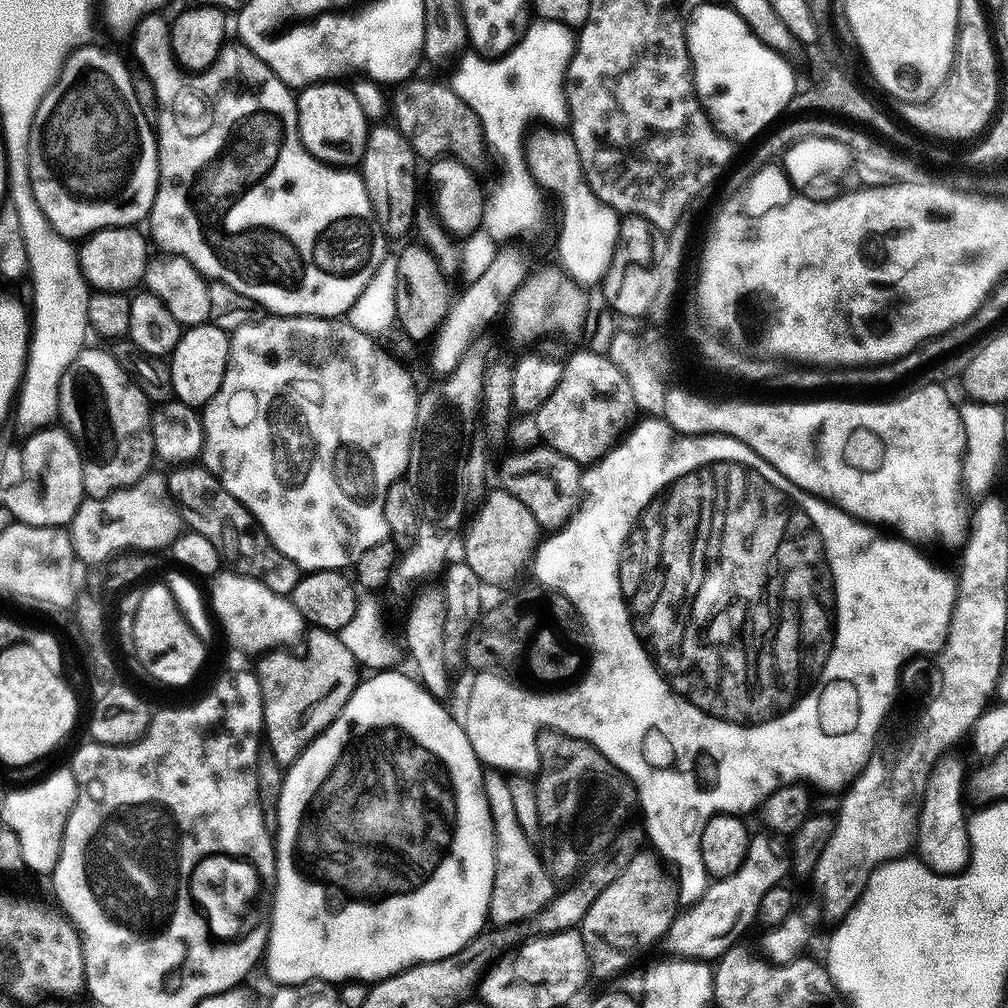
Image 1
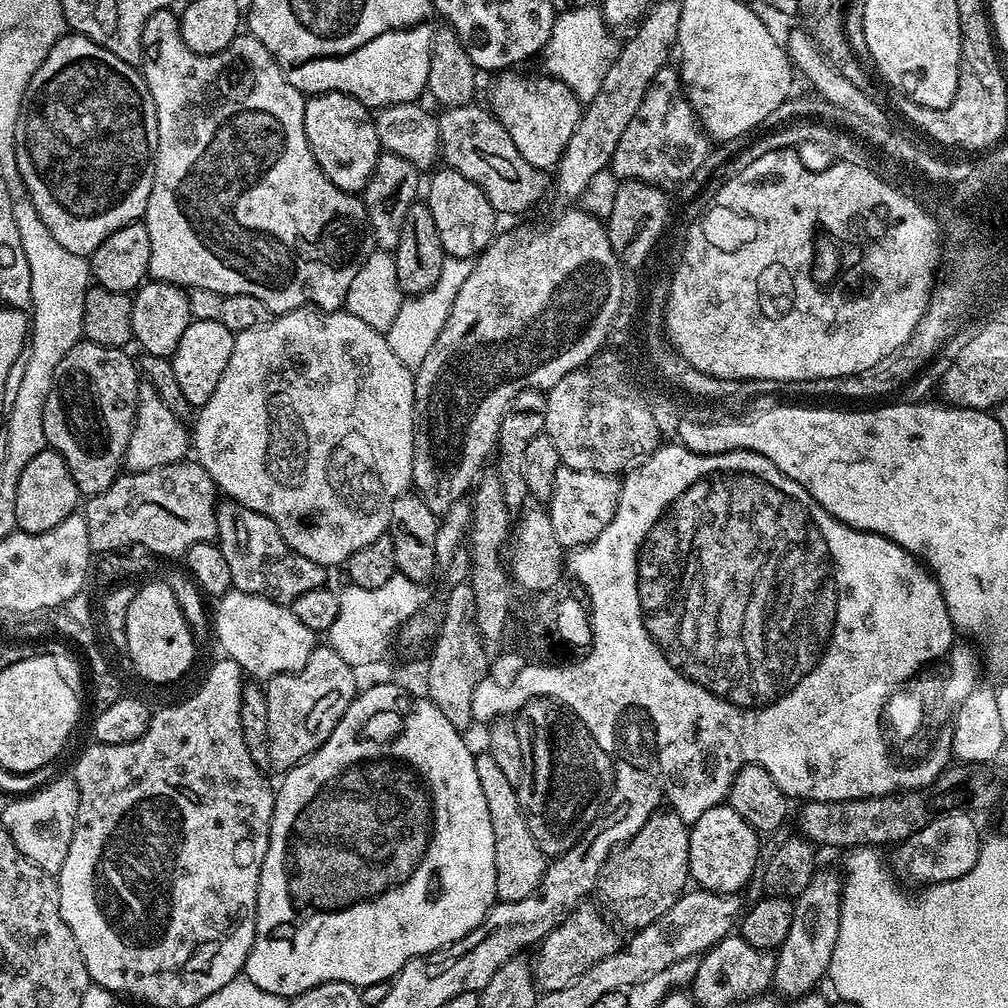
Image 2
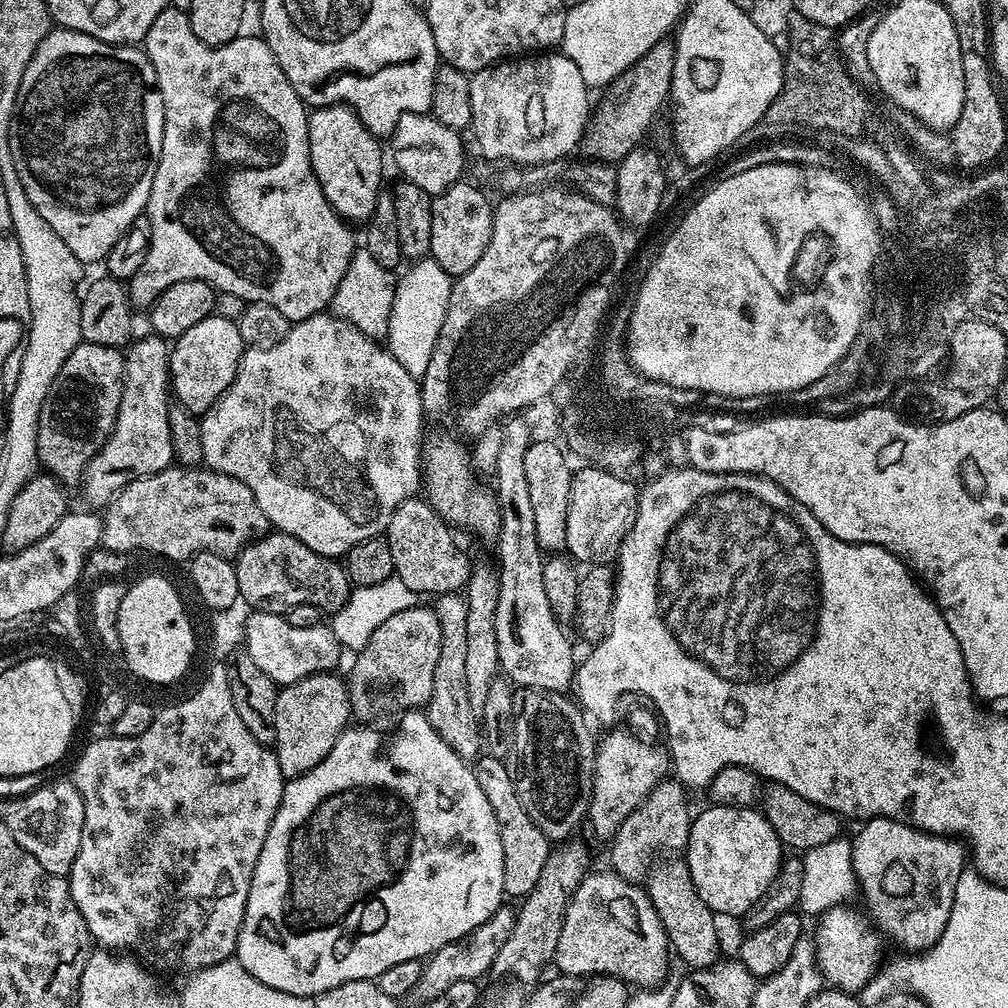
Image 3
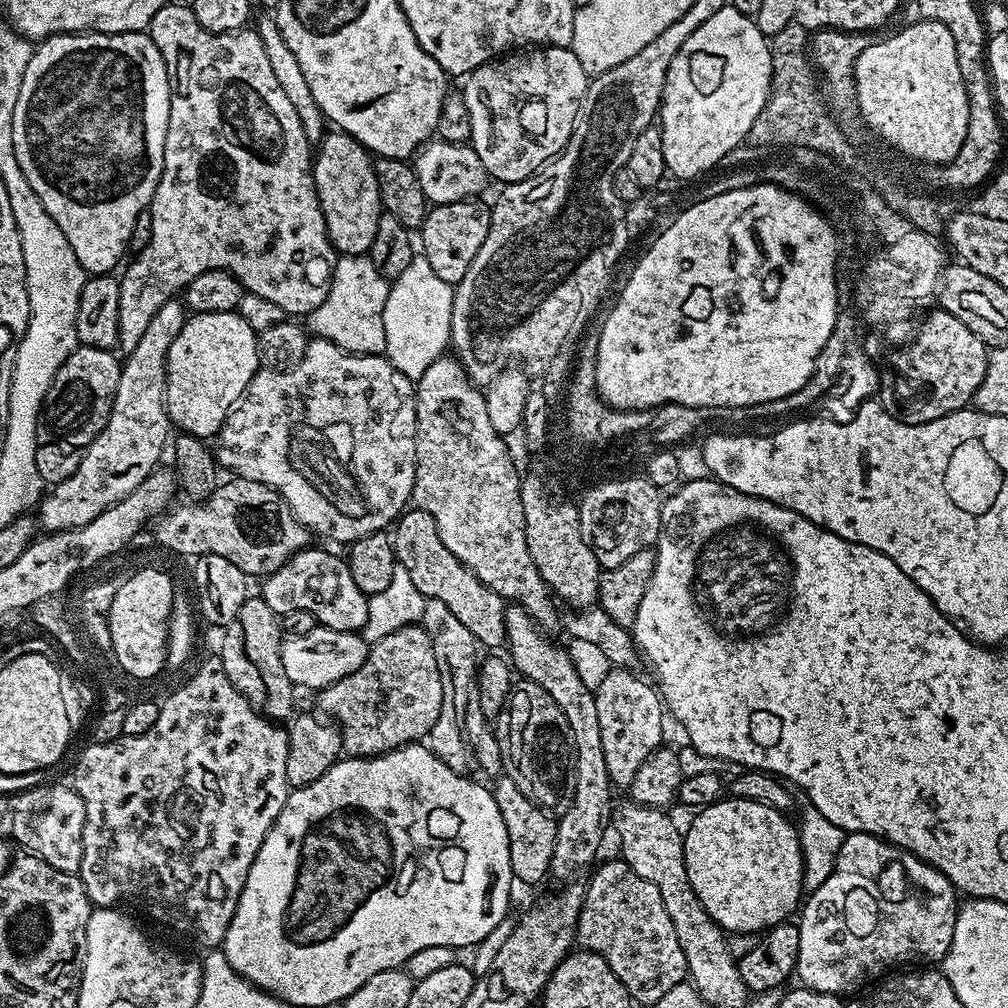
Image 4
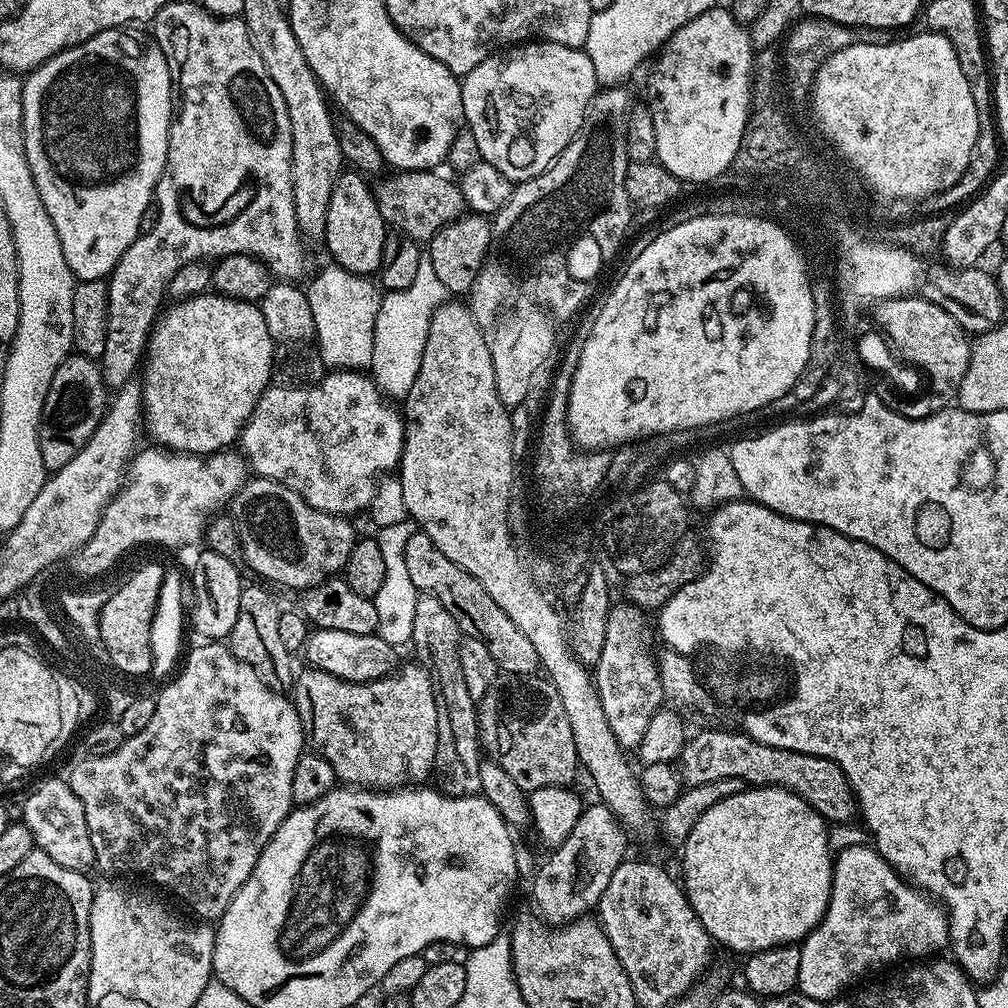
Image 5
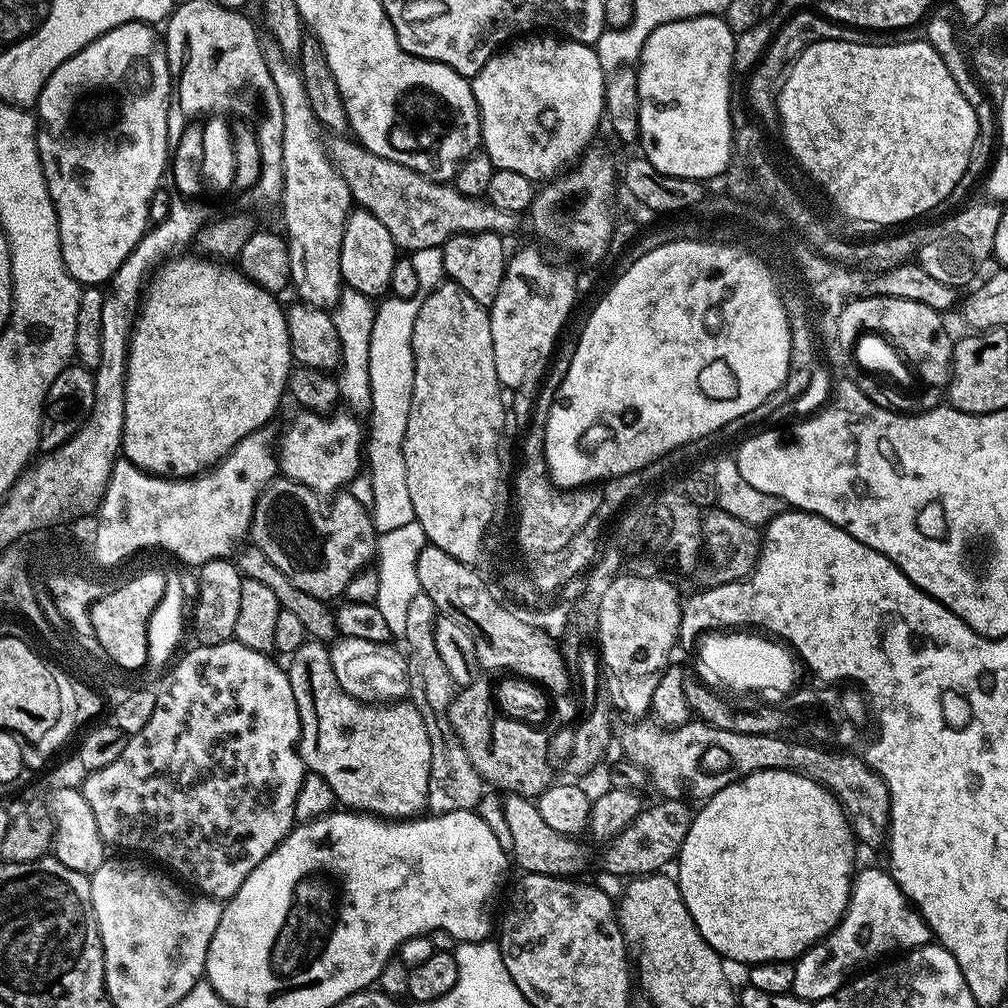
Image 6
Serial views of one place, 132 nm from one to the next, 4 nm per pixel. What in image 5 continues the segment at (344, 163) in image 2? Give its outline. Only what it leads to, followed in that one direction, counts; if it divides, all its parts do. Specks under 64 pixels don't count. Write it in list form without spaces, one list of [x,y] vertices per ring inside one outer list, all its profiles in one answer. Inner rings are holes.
[[[355,170],[340,172],[330,194],[326,226],[322,233],[324,244],[333,256],[331,259],[346,271],[362,276],[379,273],[382,246],[389,234],[384,218],[379,213],[376,193],[371,187],[368,189],[368,184],[369,181]]]

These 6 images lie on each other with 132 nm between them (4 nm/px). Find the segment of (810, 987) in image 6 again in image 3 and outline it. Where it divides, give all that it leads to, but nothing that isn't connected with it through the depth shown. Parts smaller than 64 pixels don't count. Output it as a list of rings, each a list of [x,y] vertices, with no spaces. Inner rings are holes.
[[[885,816],[871,817],[861,824],[860,833],[852,840],[852,872],[873,922],[909,953],[932,948],[946,930],[956,883],[966,868],[961,841],[921,832],[913,825]],[[832,906],[827,910],[828,913],[825,911],[819,917],[820,925],[814,931],[816,964],[820,968],[820,975],[831,987],[839,988],[842,992],[859,993],[881,967],[880,936],[848,906]]]

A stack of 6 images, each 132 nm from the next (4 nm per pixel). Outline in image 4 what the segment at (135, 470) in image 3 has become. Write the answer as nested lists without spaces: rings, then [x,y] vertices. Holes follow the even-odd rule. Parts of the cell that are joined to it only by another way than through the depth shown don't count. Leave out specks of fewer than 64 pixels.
[[[176,298],[167,300],[158,314],[154,314],[150,326],[146,326],[138,346],[127,353],[106,426],[90,442],[78,470],[55,485],[38,505],[38,524],[45,533],[86,526],[98,514],[126,498],[161,463],[160,455],[166,452],[164,443],[167,445],[170,440],[170,421],[164,408],[164,371],[170,342],[178,338],[185,319],[185,305]]]

